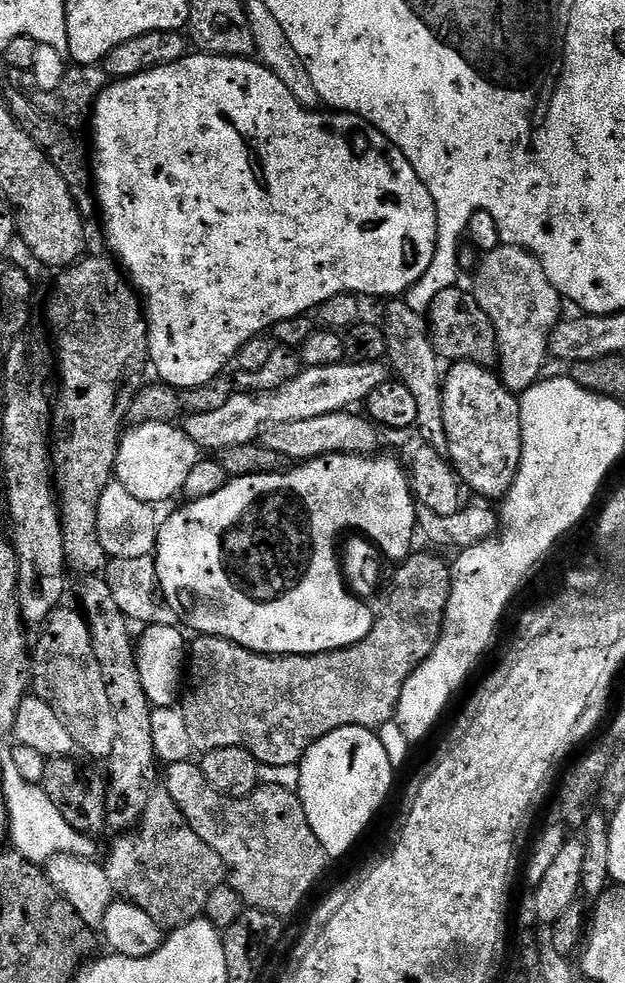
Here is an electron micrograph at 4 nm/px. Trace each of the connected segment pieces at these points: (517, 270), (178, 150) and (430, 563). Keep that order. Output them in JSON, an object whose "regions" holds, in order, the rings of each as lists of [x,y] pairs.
{"regions":[[[[501,244],[480,260],[470,291],[497,333],[498,375],[508,389],[519,394],[541,377],[540,372],[549,357],[549,336],[561,321],[564,300],[536,256],[524,248]]],[[[189,54],[183,56],[178,62],[158,66],[146,70],[137,76],[131,76],[125,80],[112,80],[96,100],[96,106],[90,117],[90,128],[92,124],[92,144],[90,140],[90,171],[94,177],[94,195],[99,211],[104,212],[104,236],[108,239],[107,251],[118,261],[121,269],[126,273],[131,285],[136,289],[143,305],[144,315],[148,318],[148,358],[151,367],[156,367],[156,372],[161,381],[169,388],[183,390],[185,388],[197,388],[203,384],[209,384],[221,375],[220,372],[227,364],[231,365],[236,359],[238,350],[246,346],[256,336],[264,336],[276,323],[283,319],[294,319],[319,309],[322,302],[334,298],[338,294],[352,293],[354,296],[367,298],[367,296],[384,296],[383,298],[400,298],[405,292],[409,292],[426,274],[430,262],[434,262],[434,250],[438,238],[438,214],[434,206],[434,198],[430,198],[430,190],[422,186],[422,178],[414,174],[414,166],[406,162],[402,150],[398,150],[386,137],[372,124],[368,124],[361,116],[355,116],[349,112],[337,112],[335,110],[313,110],[302,106],[286,85],[265,64],[261,64],[252,58],[241,58],[238,56],[209,56],[207,54]]],[[[413,551],[411,556],[407,556],[405,560],[399,561],[395,565],[396,573],[392,576],[392,585],[388,589],[386,589],[387,587],[383,589],[382,595],[384,594],[384,597],[380,600],[380,609],[378,607],[375,609],[370,634],[366,634],[366,638],[362,638],[362,642],[349,648],[340,648],[336,652],[319,652],[309,656],[267,656],[261,652],[246,650],[226,638],[197,635],[193,639],[196,641],[193,644],[191,641],[190,644],[190,655],[186,660],[186,683],[182,688],[182,711],[186,718],[186,727],[190,733],[193,749],[197,753],[203,754],[210,750],[218,750],[222,746],[238,746],[250,750],[250,754],[254,754],[254,758],[259,764],[290,766],[291,764],[299,764],[310,745],[334,730],[346,726],[379,730],[386,722],[393,720],[398,702],[402,698],[402,686],[408,681],[413,670],[423,660],[430,658],[430,654],[440,637],[440,631],[444,629],[444,615],[446,614],[446,606],[450,602],[450,590],[452,589],[452,569],[447,559],[444,561],[442,557],[435,556],[435,554],[440,554],[435,551],[432,552]]]]}

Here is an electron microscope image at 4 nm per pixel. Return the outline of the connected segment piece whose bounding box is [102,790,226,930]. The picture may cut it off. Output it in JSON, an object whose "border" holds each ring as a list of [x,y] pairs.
{"border":[[[153,791],[138,827],[117,836],[120,837],[113,842],[108,857],[103,857],[102,860],[112,891],[121,901],[128,901],[144,910],[163,930],[181,928],[197,919],[203,913],[206,898],[210,898],[214,886],[225,883],[226,869],[222,858],[214,854],[214,850],[210,850],[210,846],[206,846],[206,842],[202,842],[198,834],[194,834],[182,810],[178,810],[174,798],[170,798],[168,792]]]}

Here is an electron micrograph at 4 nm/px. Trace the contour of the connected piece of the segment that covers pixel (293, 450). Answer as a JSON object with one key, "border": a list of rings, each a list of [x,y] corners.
{"border":[[[345,410],[342,412],[335,412],[334,414],[326,414],[322,418],[306,418],[306,422],[290,422],[282,426],[274,426],[267,429],[263,433],[262,443],[265,448],[274,450],[278,454],[282,454],[290,462],[303,462],[312,460],[316,456],[329,456],[335,452],[346,452],[349,454],[372,454],[377,451],[376,448],[380,444],[381,433],[367,419],[352,416],[351,411]]]}

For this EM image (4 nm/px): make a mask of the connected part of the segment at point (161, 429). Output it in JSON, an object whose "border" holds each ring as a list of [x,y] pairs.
{"border":[[[163,420],[149,424],[137,424],[129,427],[120,438],[116,455],[115,483],[126,486],[126,490],[130,490],[130,494],[134,494],[134,498],[153,506],[160,506],[163,500],[168,500],[176,494],[178,496],[183,491],[190,470],[194,470],[194,466],[202,458],[202,449],[193,442],[191,435],[185,429],[183,432],[174,425],[175,423]]]}

